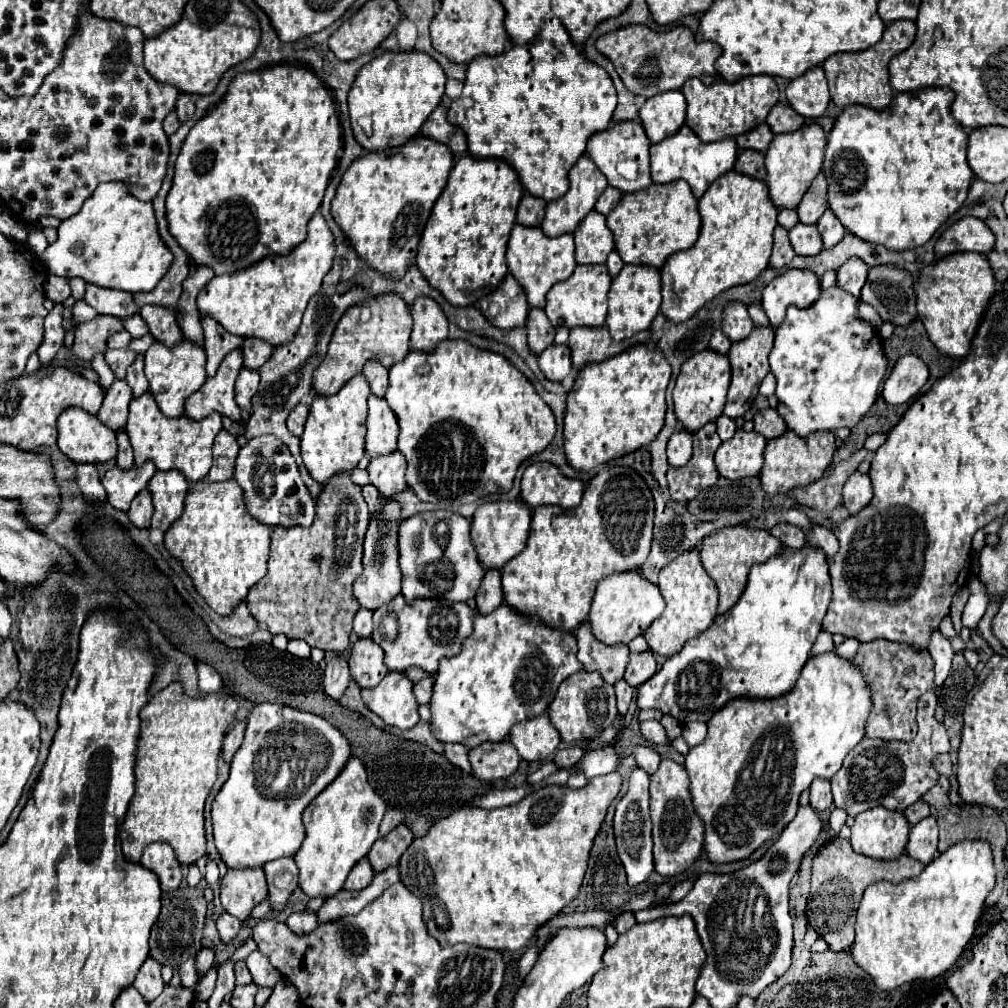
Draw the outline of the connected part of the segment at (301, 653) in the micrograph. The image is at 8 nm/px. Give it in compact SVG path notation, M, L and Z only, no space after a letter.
M291 640L291 642L289 642L289 646L287 646L287 650L291 650L291 654L293 654L295 658L309 658L311 647L307 644L307 642Z

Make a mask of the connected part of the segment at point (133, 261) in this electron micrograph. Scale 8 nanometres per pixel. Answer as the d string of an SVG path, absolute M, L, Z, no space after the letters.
M105 182L97 186L89 202L73 218L61 222L57 240L41 254L41 262L49 274L83 278L87 284L135 294L157 286L169 270L173 254L159 238L151 202L129 196L127 186L121 182Z

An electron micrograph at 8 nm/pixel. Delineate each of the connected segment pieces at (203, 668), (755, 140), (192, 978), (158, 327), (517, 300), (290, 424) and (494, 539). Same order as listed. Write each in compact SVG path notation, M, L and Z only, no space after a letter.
M197 662L197 674L199 674L199 688L203 694L215 694L223 690L223 680L213 666Z
M761 124L761 126L753 128L751 132L745 132L735 138L735 142L741 150L757 150L757 152L767 152L771 140L773 140L773 134L767 124Z
M189 958L189 960L185 960L185 962L179 966L179 976L181 976L181 986L185 986L185 988L189 988L189 990L195 990L195 986L197 986L195 958Z
M143 306L139 314L149 326L149 334L157 342L163 342L165 346L173 348L183 340L183 334L177 326L177 318L173 310L167 310L163 306Z
M507 274L499 288L491 294L491 302L497 302L501 306L499 314L495 318L489 318L489 322L501 330L513 330L521 328L527 322L529 304L525 298L525 292L517 284L517 280Z
M297 404L289 418L287 418L287 428L293 436L301 436L303 434L303 426L305 426L305 420L307 420L307 414L309 414L309 408L305 404Z
M487 502L477 508L471 520L471 542L477 550L477 558L485 568L497 568L519 554L527 542L531 526L531 508L523 502Z

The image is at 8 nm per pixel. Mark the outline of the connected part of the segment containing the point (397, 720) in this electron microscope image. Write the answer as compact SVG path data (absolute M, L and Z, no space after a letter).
M389 672L375 688L361 690L361 696L365 706L387 726L409 730L419 722L419 704L413 698L413 682L401 672Z

